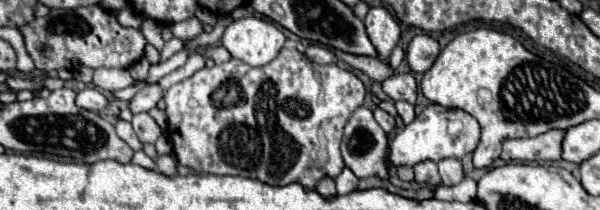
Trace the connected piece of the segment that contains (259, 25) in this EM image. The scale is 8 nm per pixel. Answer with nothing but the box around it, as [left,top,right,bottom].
[221,16,285,66]

